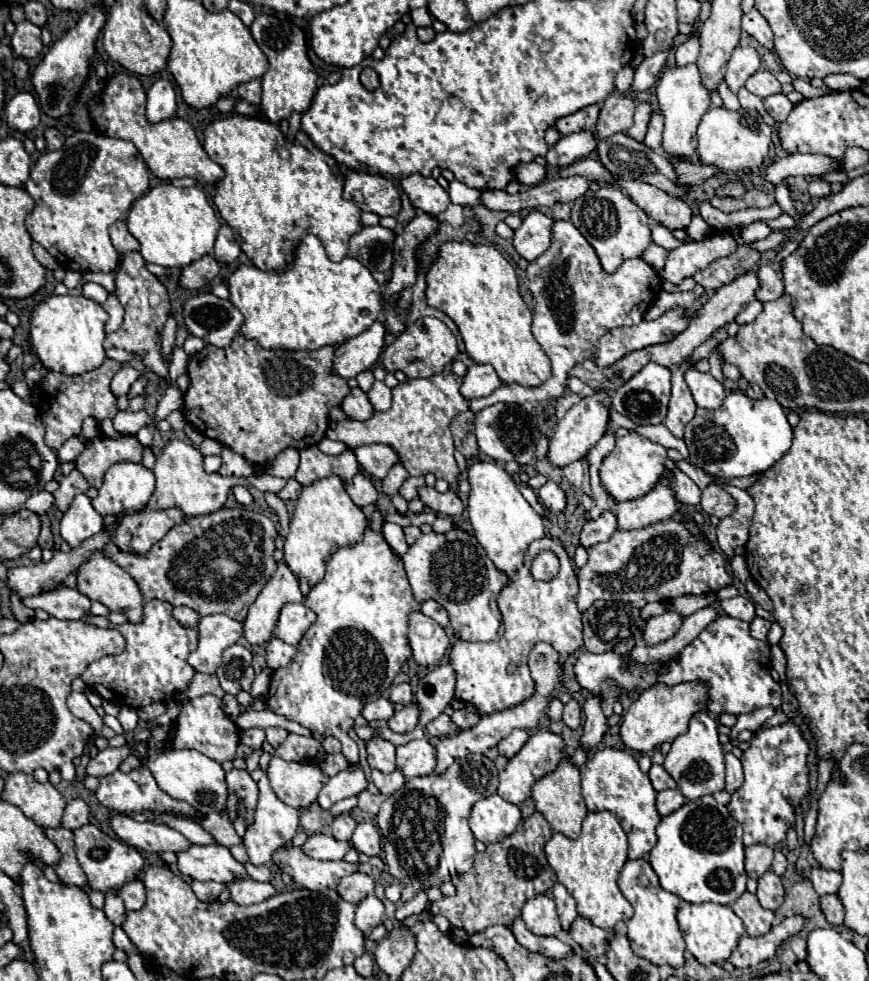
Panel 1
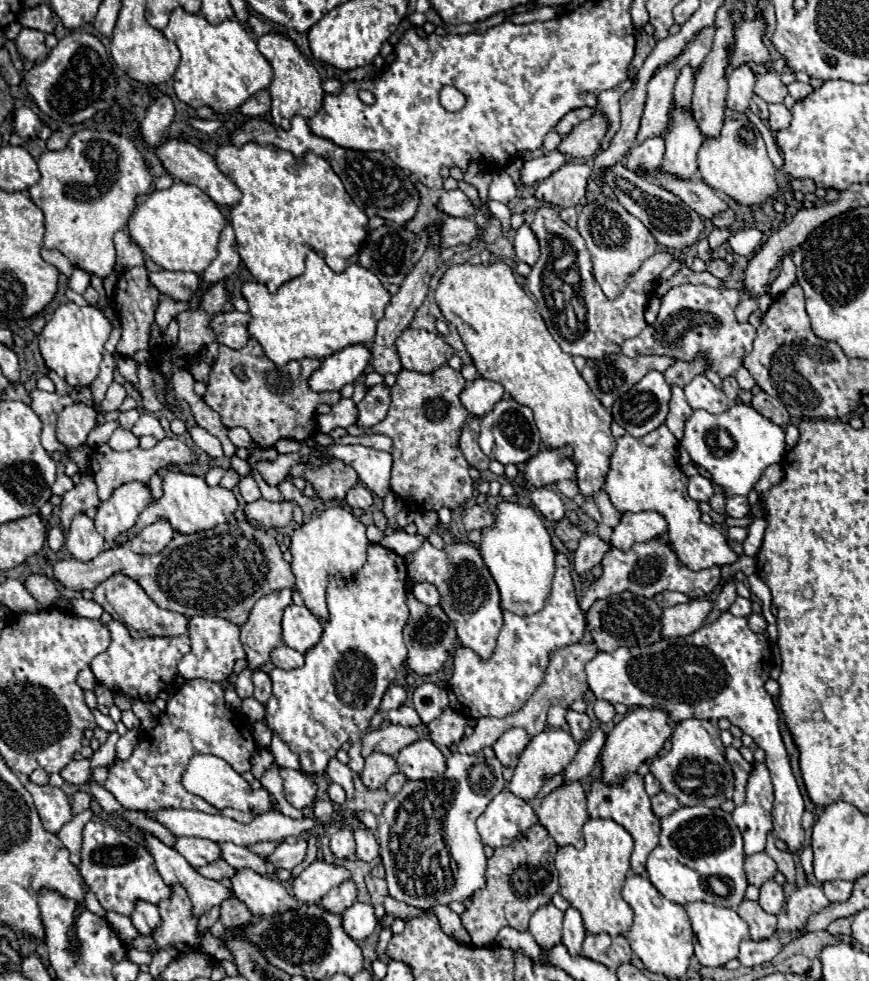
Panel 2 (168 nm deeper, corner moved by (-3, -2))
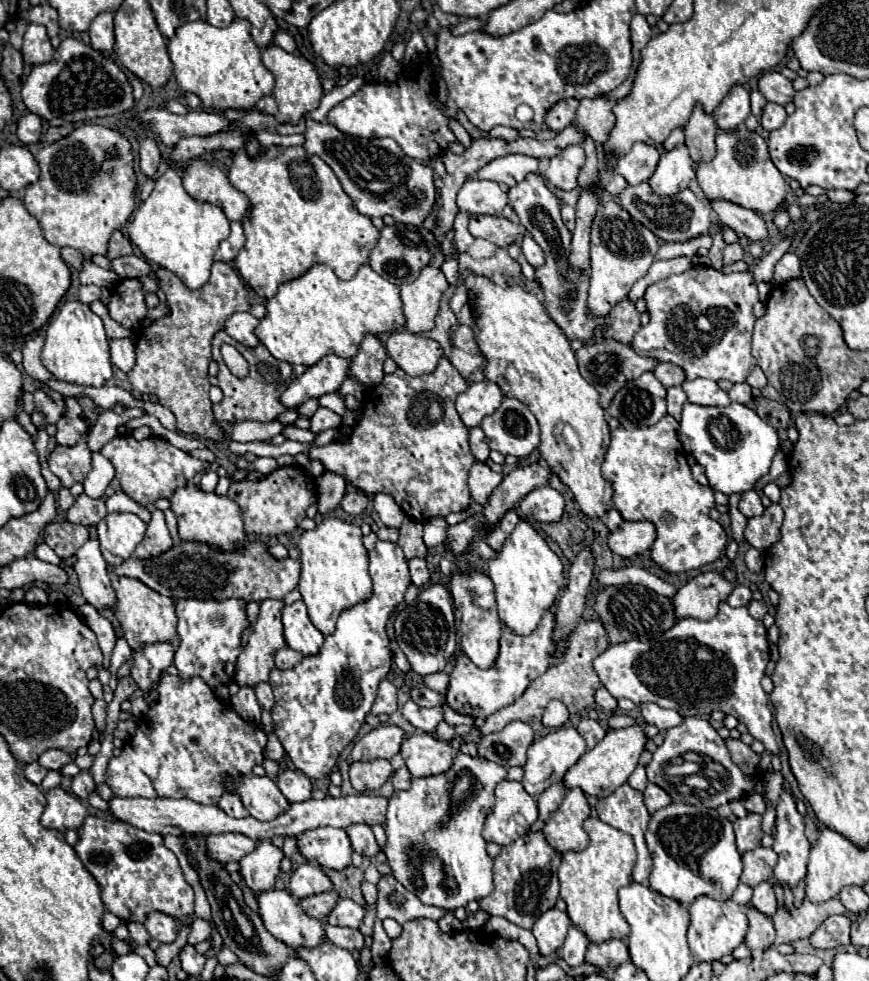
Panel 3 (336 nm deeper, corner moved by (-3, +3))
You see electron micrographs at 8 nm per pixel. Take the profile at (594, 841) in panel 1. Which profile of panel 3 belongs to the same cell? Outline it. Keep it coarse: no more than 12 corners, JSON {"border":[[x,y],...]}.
{"border":[[598,818],[566,852],[560,898],[572,926],[600,944],[630,934],[618,890],[632,880],[630,834]]}

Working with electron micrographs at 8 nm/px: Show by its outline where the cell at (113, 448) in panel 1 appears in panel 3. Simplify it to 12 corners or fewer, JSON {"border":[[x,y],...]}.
{"border":[[156,436],[100,452],[142,506],[172,498],[210,462]]}

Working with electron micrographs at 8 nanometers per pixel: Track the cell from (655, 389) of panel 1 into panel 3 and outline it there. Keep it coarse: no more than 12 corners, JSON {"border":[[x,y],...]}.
{"border":[[644,372],[616,392],[608,414],[626,430],[666,414],[666,388]]}

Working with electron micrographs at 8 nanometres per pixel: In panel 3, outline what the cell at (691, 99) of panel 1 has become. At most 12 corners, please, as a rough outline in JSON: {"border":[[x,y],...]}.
{"border":[[688,148],[662,154],[648,180],[656,196],[674,196],[696,178]]}

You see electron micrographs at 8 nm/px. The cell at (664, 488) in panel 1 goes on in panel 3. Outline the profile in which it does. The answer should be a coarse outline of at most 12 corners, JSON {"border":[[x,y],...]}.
{"border":[[622,522],[610,532],[608,548],[622,558],[650,550],[652,522]]}

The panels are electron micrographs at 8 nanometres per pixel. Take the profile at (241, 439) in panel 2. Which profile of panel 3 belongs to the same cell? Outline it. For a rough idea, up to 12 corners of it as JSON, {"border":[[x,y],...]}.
{"border":[[448,358],[396,368],[346,442],[306,452],[424,520],[470,506]]}

